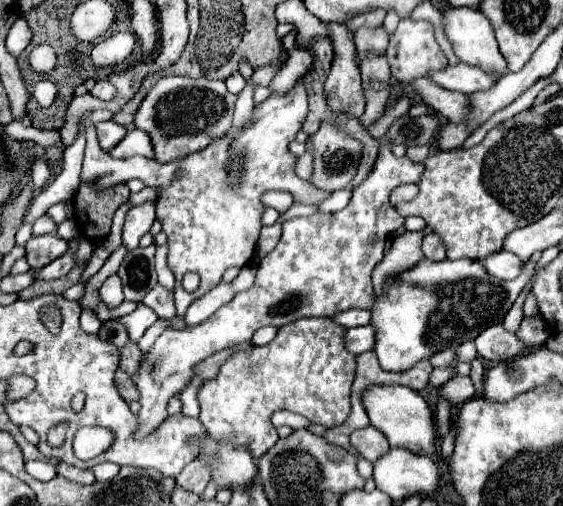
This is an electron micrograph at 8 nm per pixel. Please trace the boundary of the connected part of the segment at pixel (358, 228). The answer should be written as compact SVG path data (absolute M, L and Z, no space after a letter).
M390 145L382 147L372 173L354 189L350 203L342 211L330 213L330 215L318 211L312 217L298 217L298 219L290 219L282 223L280 243L276 245L272 253L268 253L260 261L254 285L248 291L236 293L230 303L220 307L208 321L200 325L184 327L184 329L166 329L156 339L152 349L144 353L140 369L134 375L134 383L140 391L140 405L142 405L138 413L136 439L142 441L150 437L150 433L154 433L158 425L168 417L168 411L166 411L168 401L186 389L186 385L194 377L194 367L200 361L228 347L248 343L260 327L272 325L280 329L282 325L294 323L296 319L302 319L302 317L332 317L332 313L346 311L346 309L370 309L372 295L374 295L372 281L370 281L372 269L384 253L384 241L388 233L404 225L404 217L400 217L396 209L390 205L390 193L402 183L418 183L420 173L422 173L422 163L420 165L412 163L408 157L394 157L390 151Z

